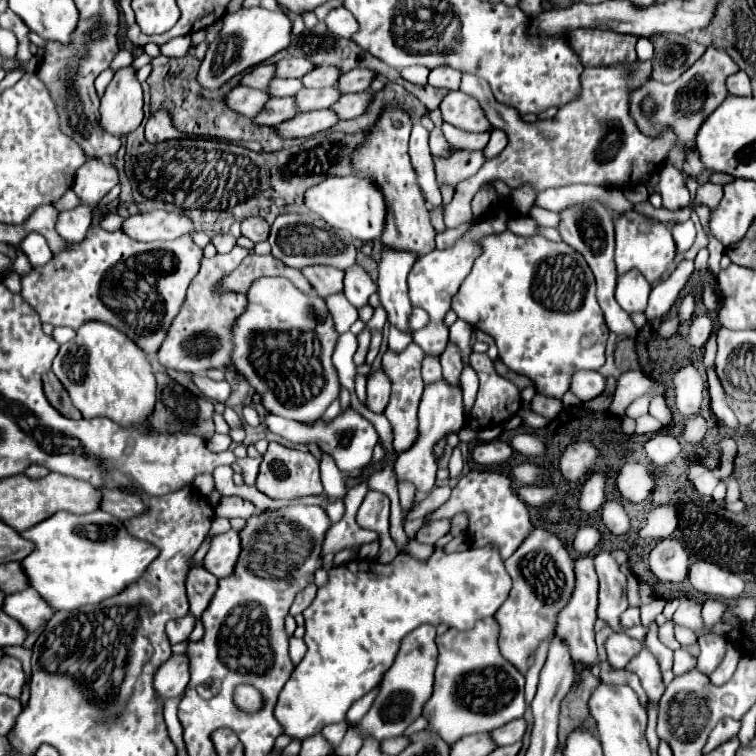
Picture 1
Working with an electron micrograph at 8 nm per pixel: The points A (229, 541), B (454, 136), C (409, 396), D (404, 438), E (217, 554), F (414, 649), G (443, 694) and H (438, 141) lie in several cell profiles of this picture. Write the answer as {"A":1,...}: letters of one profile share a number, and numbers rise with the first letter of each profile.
{"A":1,"B":2,"C":3,"D":3,"E":1,"F":4,"G":5,"H":6}

